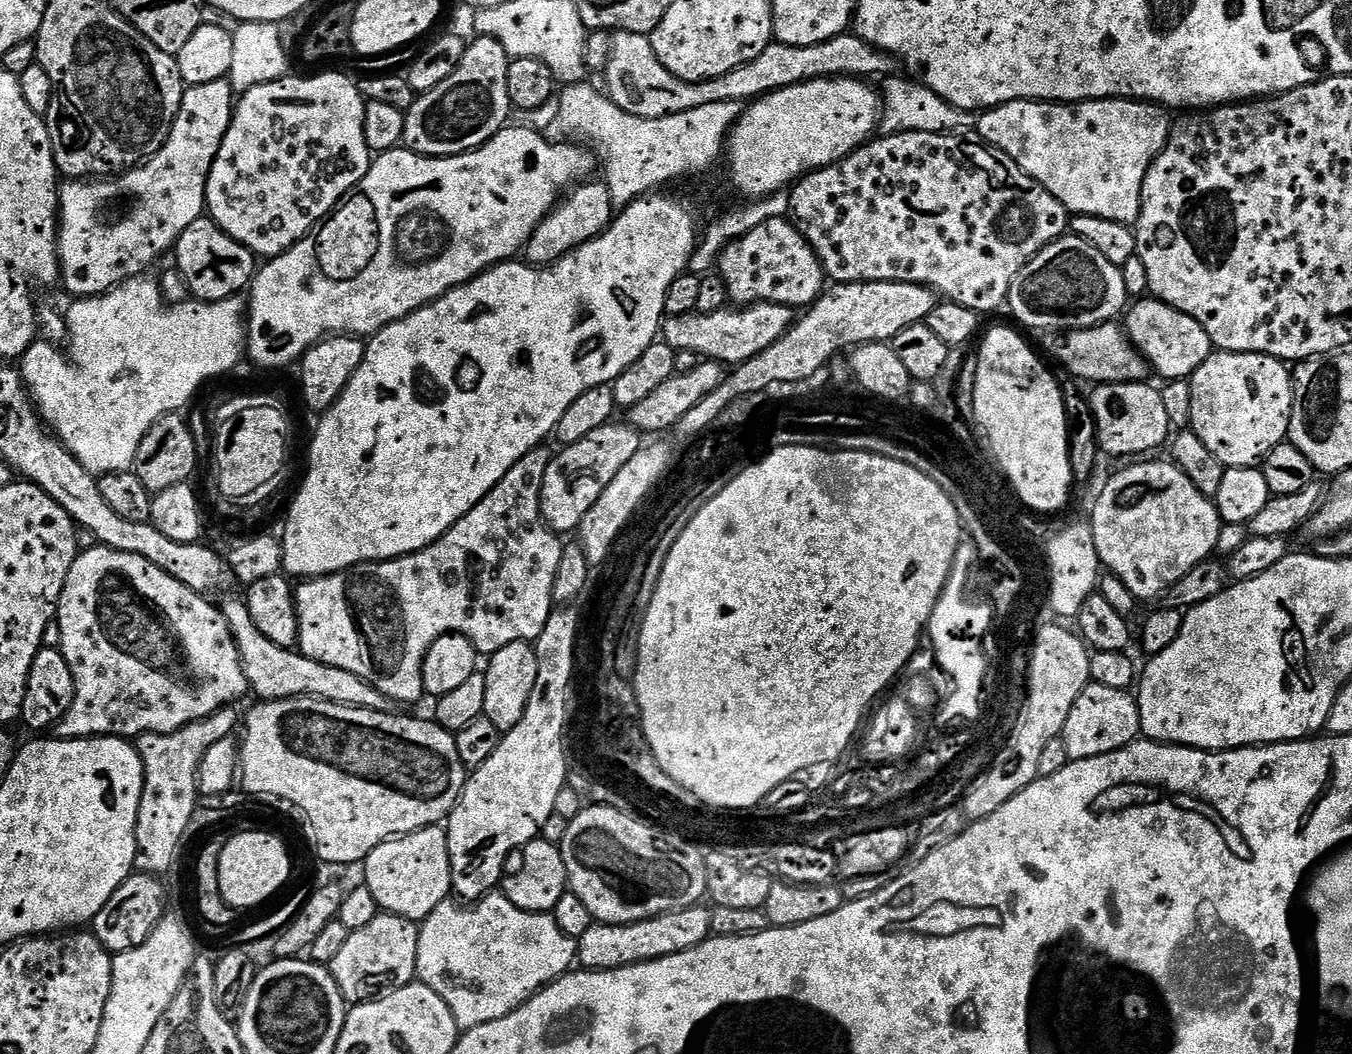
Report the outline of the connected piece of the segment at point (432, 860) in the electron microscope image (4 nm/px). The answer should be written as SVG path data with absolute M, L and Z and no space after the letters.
M433 826L417 832L409 832L406 836L398 836L395 840L387 840L379 844L362 862L364 868L363 887L374 894L374 902L387 915L401 916L407 920L422 922L439 906L449 899L452 892L452 871L450 870L450 850L448 849L448 834L443 827Z

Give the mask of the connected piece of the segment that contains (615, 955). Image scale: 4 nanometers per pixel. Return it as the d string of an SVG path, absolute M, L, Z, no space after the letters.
M697 906L683 908L677 912L667 912L633 924L593 922L590 930L586 930L586 934L582 934L582 938L577 943L576 955L581 969L590 972L609 972L697 948L711 936L711 911L707 907L704 909L704 906Z

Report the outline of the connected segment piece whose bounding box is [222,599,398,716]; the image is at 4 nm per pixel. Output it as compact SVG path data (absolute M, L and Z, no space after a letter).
M243 599L226 601L222 604L222 611L239 648L240 661L251 695L256 695L261 701L309 696L315 700L329 700L351 708L397 715L396 701L386 698L382 690L374 690L374 686L358 678L358 674L350 674L350 670L338 670L338 666L314 662L314 658L306 658L298 650L274 646L274 642L270 642L270 638L266 638L266 634L262 634L262 630L254 626L254 618L250 618L250 610Z

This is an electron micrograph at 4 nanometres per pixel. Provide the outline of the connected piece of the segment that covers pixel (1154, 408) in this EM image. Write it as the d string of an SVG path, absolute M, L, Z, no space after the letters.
M1141 382L1138 384L1098 384L1095 385L1091 390L1092 392L1092 406L1090 405L1090 413L1095 420L1096 426L1096 443L1099 445L1099 451L1103 453L1106 457L1108 456L1132 456L1128 458L1140 458L1143 452L1152 452L1155 448L1160 448L1169 443L1170 433L1173 431L1172 423L1170 422L1170 417L1166 415L1166 409L1162 406L1162 398L1160 397L1160 388L1154 386L1151 388L1151 383Z

